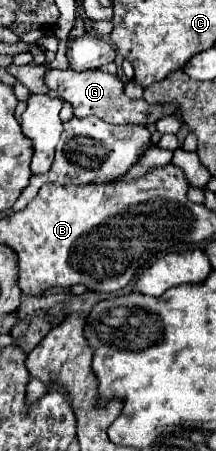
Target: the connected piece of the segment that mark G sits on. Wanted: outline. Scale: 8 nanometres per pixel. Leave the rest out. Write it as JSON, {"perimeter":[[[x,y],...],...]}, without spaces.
{"perimeter":[[[48,70],[44,78],[48,90],[54,90],[60,98],[72,104],[74,116],[76,118],[86,118],[86,116],[98,116],[104,122],[110,124],[154,124],[164,116],[170,116],[176,112],[174,104],[164,104],[164,106],[152,106],[146,100],[130,100],[124,94],[122,80],[118,76],[106,74],[102,70],[86,70],[86,72],[74,72],[74,70]]]}

